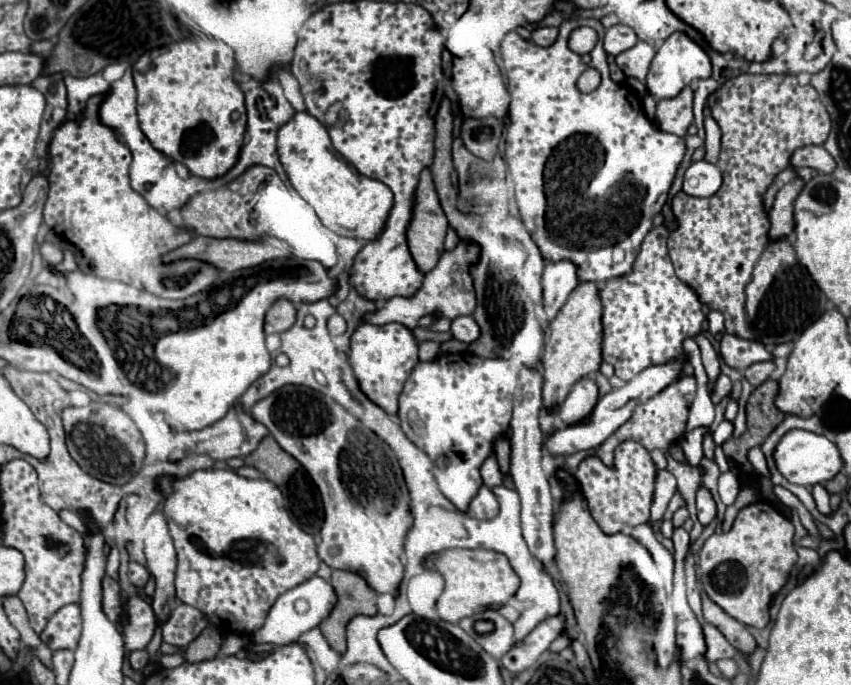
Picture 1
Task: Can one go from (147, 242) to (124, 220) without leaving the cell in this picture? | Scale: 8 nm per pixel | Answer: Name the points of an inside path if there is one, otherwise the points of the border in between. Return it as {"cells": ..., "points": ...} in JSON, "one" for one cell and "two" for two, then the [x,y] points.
{"cells":"one","points":[[138,230]]}

